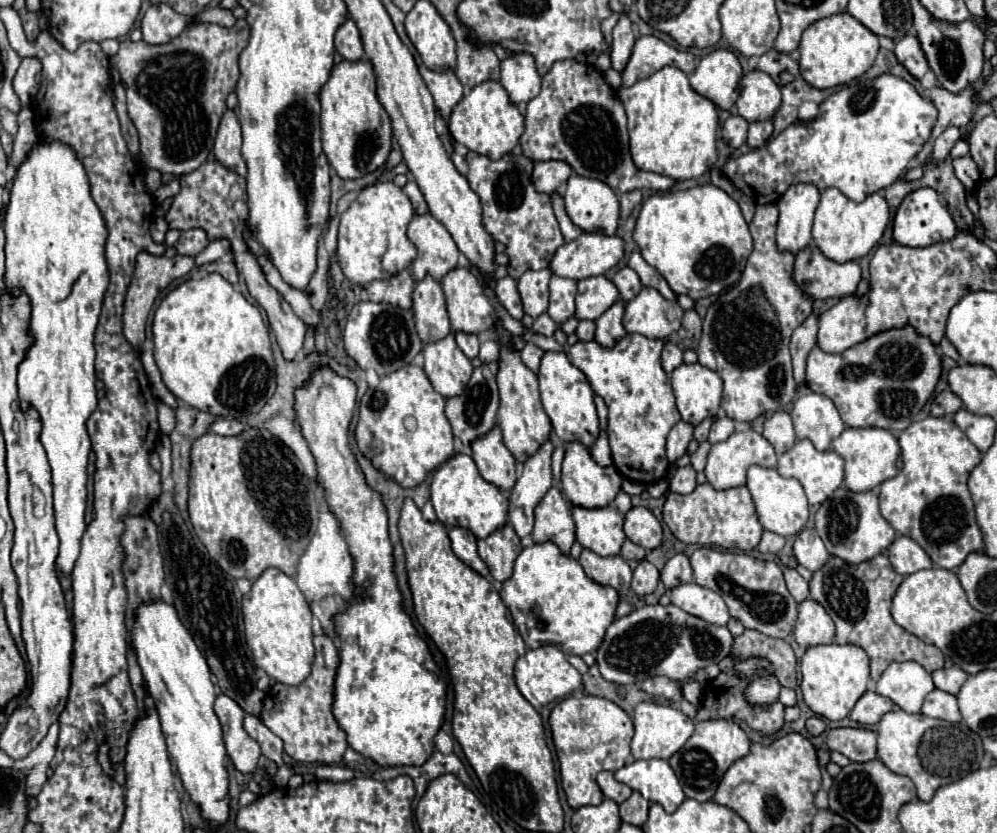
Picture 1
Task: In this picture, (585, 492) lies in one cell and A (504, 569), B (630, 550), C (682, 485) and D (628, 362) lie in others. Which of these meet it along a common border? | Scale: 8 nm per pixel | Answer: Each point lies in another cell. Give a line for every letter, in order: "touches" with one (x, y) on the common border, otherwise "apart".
A: apart
B: apart
C: apart
D: touches (617, 471)

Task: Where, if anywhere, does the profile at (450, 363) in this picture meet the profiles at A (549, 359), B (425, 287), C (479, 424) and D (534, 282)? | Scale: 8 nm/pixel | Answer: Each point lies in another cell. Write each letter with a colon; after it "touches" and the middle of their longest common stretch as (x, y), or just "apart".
A: apart
B: touches (438, 339)
C: touches (465, 387)
D: apart

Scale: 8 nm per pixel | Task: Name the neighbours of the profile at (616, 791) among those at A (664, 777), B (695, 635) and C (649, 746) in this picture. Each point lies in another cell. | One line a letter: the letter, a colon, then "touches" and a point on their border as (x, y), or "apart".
A: touches (621, 782)
B: apart
C: apart

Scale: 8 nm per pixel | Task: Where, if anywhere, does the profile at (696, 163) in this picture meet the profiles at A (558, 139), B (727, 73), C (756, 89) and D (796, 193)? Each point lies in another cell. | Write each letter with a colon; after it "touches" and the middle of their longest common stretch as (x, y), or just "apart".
A: touches (628, 144)
B: touches (699, 93)
C: apart
D: apart

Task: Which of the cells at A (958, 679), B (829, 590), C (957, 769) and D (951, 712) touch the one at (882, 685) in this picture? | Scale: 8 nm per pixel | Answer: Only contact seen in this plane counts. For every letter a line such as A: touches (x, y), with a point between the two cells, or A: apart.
A: touches (932, 680)
B: touches (903, 661)
C: touches (909, 713)
D: touches (925, 698)

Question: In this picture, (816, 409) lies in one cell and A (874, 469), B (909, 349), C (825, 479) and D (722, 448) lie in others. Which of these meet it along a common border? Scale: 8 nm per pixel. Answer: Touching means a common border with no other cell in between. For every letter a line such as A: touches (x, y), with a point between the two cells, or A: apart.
A: touches (836, 437)
B: touches (831, 401)
C: touches (813, 445)
D: apart

